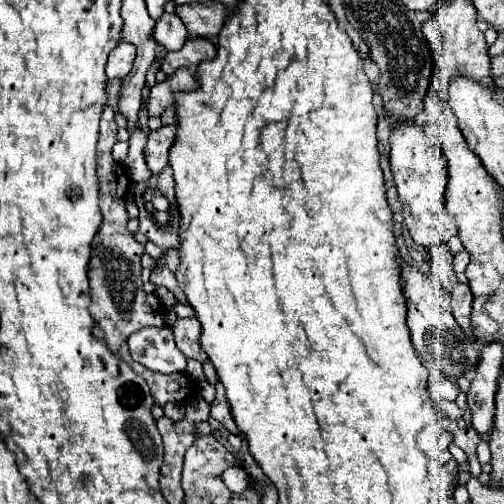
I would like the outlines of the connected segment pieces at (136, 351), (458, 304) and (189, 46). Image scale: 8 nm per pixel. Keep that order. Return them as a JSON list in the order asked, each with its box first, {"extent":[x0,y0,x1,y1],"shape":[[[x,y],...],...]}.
[{"extent":[128,326,186,372],"shape":[[[148,326],[134,332],[128,340],[130,356],[152,372],[184,372],[186,356],[176,348],[168,326]]]},{"extent":[450,282,476,342],"shape":[[[458,282],[458,284],[454,284],[450,294],[452,294],[452,314],[454,314],[454,318],[458,320],[458,324],[466,332],[468,340],[475,342],[476,339],[472,338],[472,334],[470,334],[470,314],[472,314],[472,292],[470,292],[470,286]]]},{"extent":[160,38,214,74],"shape":[[[188,38],[186,44],[176,52],[166,52],[166,56],[160,62],[160,68],[166,74],[174,74],[176,68],[196,68],[202,60],[214,58],[214,44],[208,38]]]}]

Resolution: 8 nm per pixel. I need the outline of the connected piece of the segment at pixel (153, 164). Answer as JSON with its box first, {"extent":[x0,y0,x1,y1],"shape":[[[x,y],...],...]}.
{"extent":[144,126,176,174],"shape":[[[162,126],[146,136],[148,142],[144,148],[144,160],[154,174],[158,174],[164,166],[168,166],[168,150],[174,144],[174,136],[176,136],[174,126]]]}

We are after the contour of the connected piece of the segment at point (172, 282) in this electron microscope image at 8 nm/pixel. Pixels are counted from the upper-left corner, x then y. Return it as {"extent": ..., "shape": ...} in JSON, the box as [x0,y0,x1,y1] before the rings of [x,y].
{"extent":[150,264,186,302],"shape":[[[162,264],[162,266],[154,268],[150,280],[152,280],[152,284],[154,284],[156,288],[158,288],[158,286],[164,286],[164,288],[168,288],[168,290],[176,296],[176,300],[186,302],[184,292],[178,288],[178,282],[176,282],[176,276],[174,276],[174,270],[172,270],[168,264]]]}

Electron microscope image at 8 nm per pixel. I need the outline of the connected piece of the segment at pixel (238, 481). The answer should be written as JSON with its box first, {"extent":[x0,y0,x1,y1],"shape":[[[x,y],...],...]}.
{"extent":[222,466,250,494],"shape":[[[232,466],[232,468],[226,468],[226,472],[222,474],[222,480],[224,480],[224,484],[228,486],[228,490],[232,492],[232,494],[242,494],[246,488],[248,488],[248,484],[250,484],[250,476],[246,474],[246,470],[242,468],[242,466]]]}

